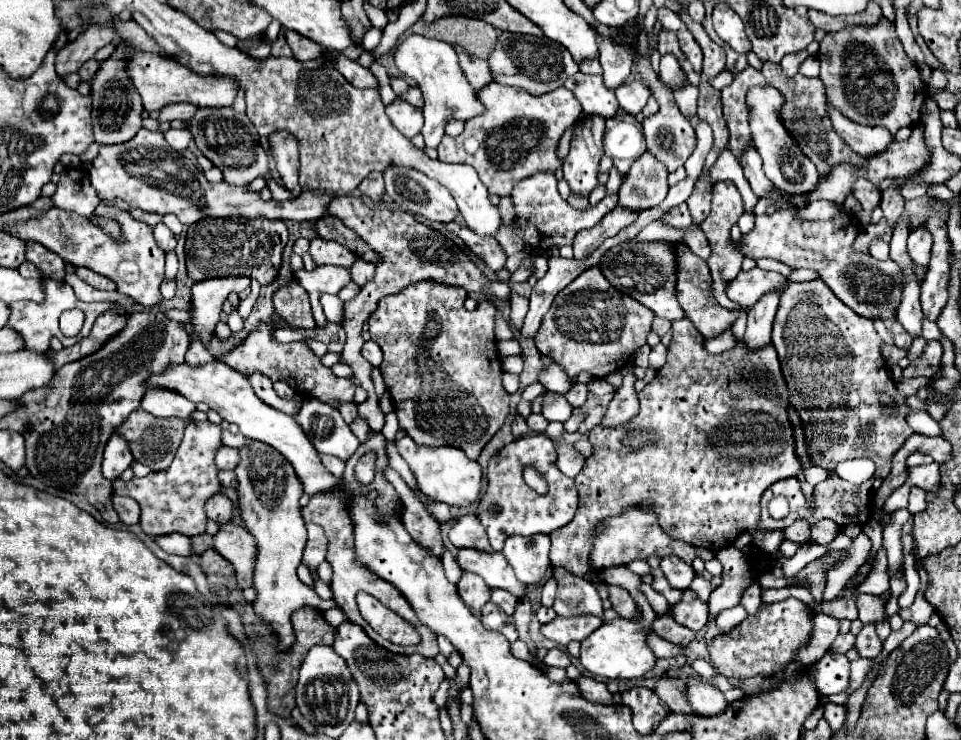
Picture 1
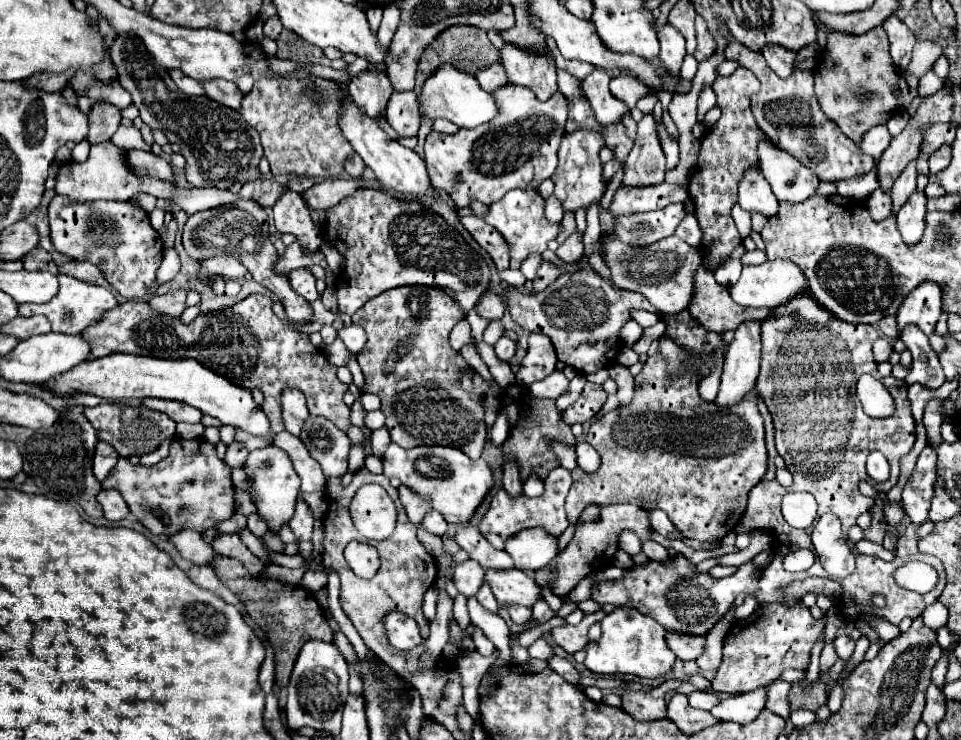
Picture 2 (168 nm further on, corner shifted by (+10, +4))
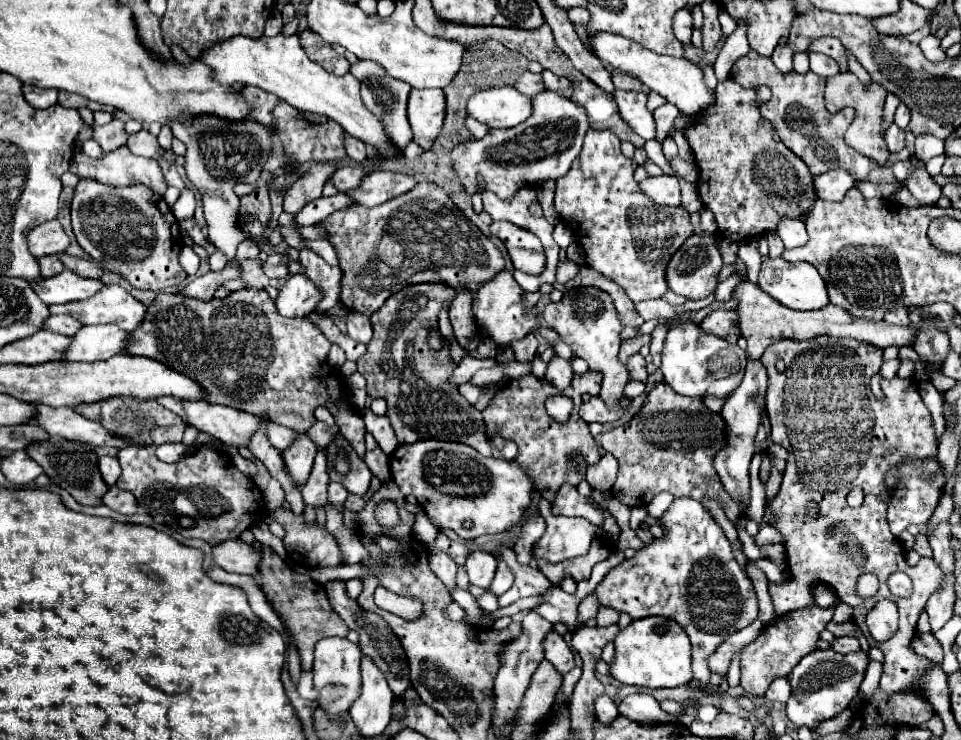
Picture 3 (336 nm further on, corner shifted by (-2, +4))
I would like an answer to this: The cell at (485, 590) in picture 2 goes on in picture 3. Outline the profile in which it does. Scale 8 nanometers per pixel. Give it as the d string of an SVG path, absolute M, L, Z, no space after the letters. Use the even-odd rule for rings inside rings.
M498 565L496 577L494 577L492 585L490 585L490 591L500 597L500 595L506 593L510 587L512 587L512 571L510 571L506 565Z

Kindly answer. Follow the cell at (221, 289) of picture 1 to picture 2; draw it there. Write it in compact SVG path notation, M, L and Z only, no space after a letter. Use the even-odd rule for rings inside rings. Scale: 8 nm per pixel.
M218 255L218 257L210 257L202 263L202 275L204 277L212 277L212 275L220 275L226 279L242 279L246 273L244 265L240 259L230 257L230 255Z

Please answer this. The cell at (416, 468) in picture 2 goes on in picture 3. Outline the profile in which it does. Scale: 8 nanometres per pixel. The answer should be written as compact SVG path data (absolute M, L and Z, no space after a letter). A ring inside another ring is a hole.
M422 439L412 445L400 445L390 455L390 471L400 491L404 495L414 495L436 527L454 529L464 539L502 533L508 527L518 525L524 517L524 511L530 507L530 493L534 491L532 481L514 461L506 461L502 457L482 457L480 453L476 453L476 449L464 443L438 439Z

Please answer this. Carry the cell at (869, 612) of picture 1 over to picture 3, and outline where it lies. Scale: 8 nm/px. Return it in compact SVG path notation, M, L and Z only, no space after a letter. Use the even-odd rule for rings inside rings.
M918 633L912 637L912 649L916 653L920 653L926 659L936 661L938 665L942 663L942 647L936 641L936 637L932 633Z

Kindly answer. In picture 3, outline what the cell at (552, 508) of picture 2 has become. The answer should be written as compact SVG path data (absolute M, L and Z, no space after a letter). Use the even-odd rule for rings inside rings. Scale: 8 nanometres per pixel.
M564 483L552 501L552 513L554 515L568 515L568 517L584 517L594 525L602 525L604 517L598 509L590 507L590 503L576 491L574 485Z

